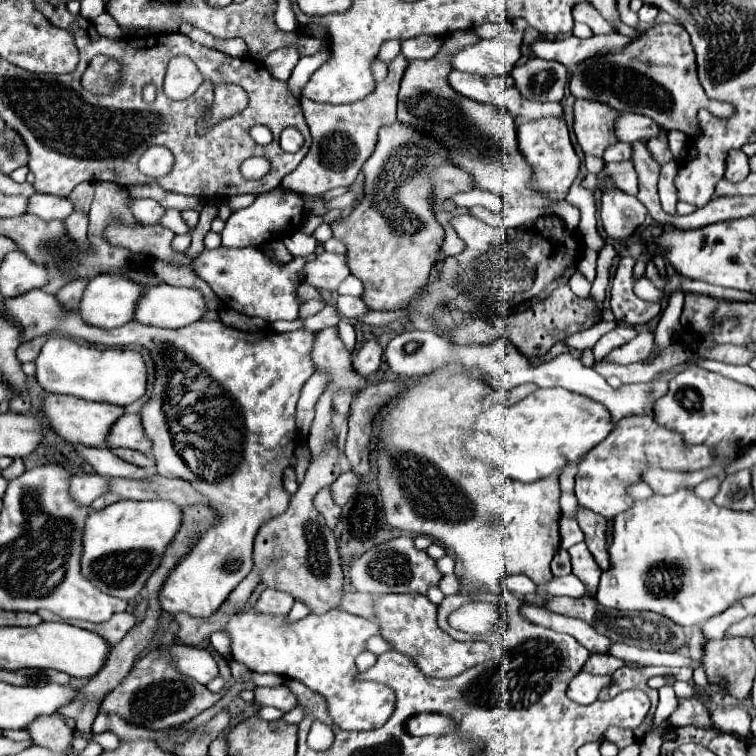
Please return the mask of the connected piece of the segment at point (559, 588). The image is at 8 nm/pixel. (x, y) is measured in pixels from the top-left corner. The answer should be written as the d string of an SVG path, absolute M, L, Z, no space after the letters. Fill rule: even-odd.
M552 577L542 585L536 585L538 595L568 595L568 597L586 597L588 591L578 577Z

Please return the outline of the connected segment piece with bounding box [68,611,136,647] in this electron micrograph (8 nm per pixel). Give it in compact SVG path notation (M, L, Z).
M124 611L124 613L116 613L106 623L90 623L90 621L78 621L78 619L70 619L68 623L78 625L82 629L90 629L90 631L102 635L114 647L136 625L136 617L128 611Z

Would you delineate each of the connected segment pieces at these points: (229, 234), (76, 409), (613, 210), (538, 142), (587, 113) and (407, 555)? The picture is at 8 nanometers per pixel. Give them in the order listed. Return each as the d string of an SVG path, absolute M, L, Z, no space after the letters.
M276 187L270 193L258 195L250 207L234 211L230 215L230 219L226 221L226 227L222 231L222 245L224 247L260 247L266 241L278 237L278 227L282 227L286 231L288 225L290 225L290 229L296 229L294 225L302 225L304 215L306 215L304 199L298 193Z
M48 395L44 401L44 413L52 429L66 441L78 443L84 447L108 447L106 437L110 433L110 427L116 423L116 419L124 415L124 407L98 403L98 401L86 401L74 395Z
M604 179L600 185L602 191L602 223L608 237L622 241L630 237L636 227L646 217L646 207L632 195L620 191L610 179Z
M516 117L518 121L518 145L526 161L530 163L534 177L532 185L542 191L544 197L548 199L564 199L568 195L568 189L572 181L576 179L580 171L580 159L570 143L570 133L566 127L564 119L556 117L546 117L546 119L536 119L536 121L526 121Z
M576 99L574 133L586 155L602 157L610 145L618 143L618 137L614 135L614 119L618 119L618 115L618 111L604 103Z
M410 537L390 539L378 547L372 547L368 553L358 557L350 569L350 581L356 591L364 593L426 593L430 585L438 585L442 575L436 569L434 559L426 551L418 551Z

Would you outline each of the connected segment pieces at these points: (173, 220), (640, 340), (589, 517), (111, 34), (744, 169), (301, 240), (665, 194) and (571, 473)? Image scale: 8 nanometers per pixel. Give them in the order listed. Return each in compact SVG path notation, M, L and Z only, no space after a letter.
M168 209L160 223L162 223L164 227L172 229L176 235L184 235L184 233L190 233L190 231L192 231L192 229L184 223L184 219L180 217L180 211L176 211L176 209Z
M642 331L638 333L636 339L632 339L628 345L612 351L608 355L608 361L616 361L616 363L636 363L642 359L648 359L652 353L656 353L660 347L656 345L654 339L654 331Z
M580 509L578 525L586 535L586 545L602 571L610 569L608 557L608 519L594 515L590 509Z
M105 11L93 20L96 31L110 39L121 39L123 32L121 27L114 21L114 19Z
M734 149L734 151L728 151L726 155L726 179L728 181L742 181L746 179L750 173L748 169L748 155L742 153L740 149Z
M292 233L288 237L282 239L286 249L294 255L294 257L308 257L310 253L314 253L314 249L318 247L318 241L312 237L312 235L306 235L306 233Z
M670 161L666 165L662 165L662 173L660 173L660 183L658 183L658 193L660 193L660 201L662 201L662 209L668 215L676 213L676 203L678 203L678 195L676 195L676 187L674 187L674 175L678 173L678 163Z
M581 460L567 463L567 465L565 466L562 474L559 477L561 492L566 492L574 489L574 477L576 476L576 473L578 471L578 463L580 463L580 461Z

